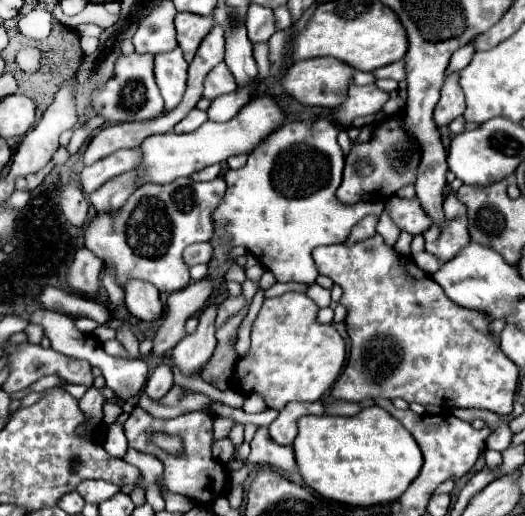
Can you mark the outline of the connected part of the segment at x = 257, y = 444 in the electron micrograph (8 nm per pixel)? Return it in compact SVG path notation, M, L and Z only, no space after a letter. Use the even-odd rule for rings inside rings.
M257 428L255 438L251 440L251 454L247 460L253 464L267 464L281 474L291 474L297 470L293 448L273 442L267 428Z

